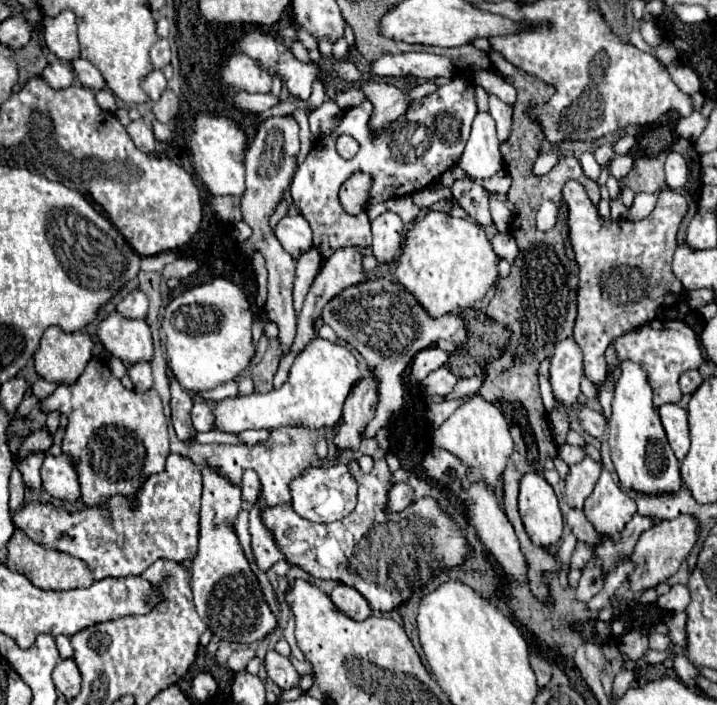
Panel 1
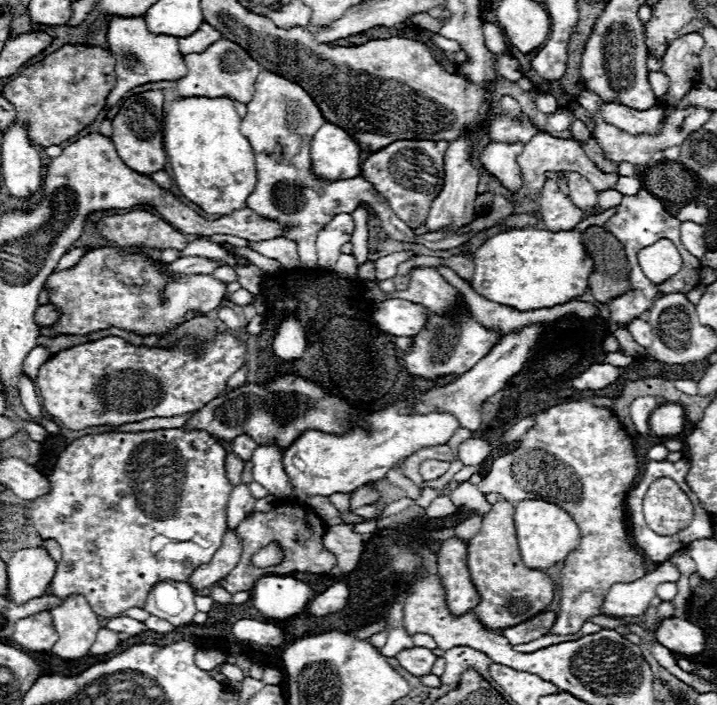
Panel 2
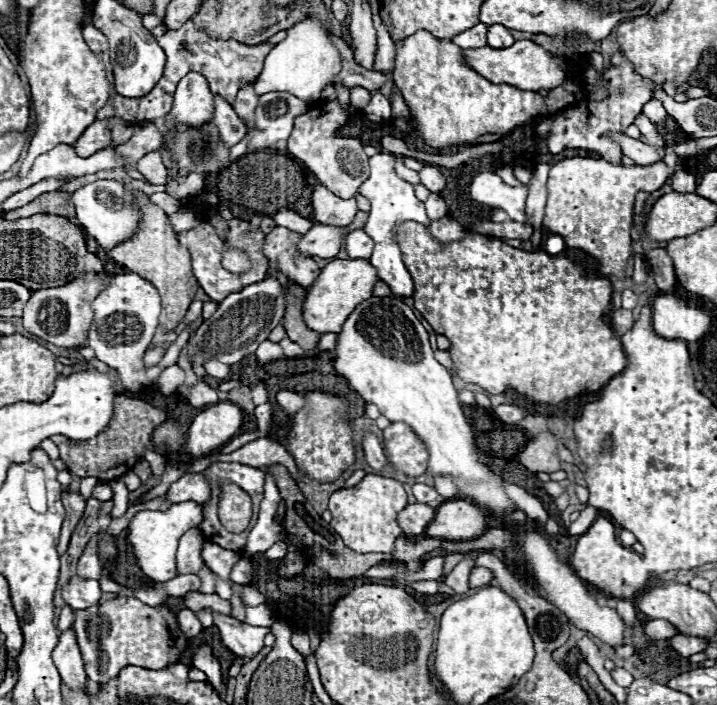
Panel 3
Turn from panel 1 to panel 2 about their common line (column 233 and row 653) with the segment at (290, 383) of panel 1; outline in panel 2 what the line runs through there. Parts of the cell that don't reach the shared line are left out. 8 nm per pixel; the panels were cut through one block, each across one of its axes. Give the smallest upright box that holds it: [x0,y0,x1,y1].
[396,646,436,676]

